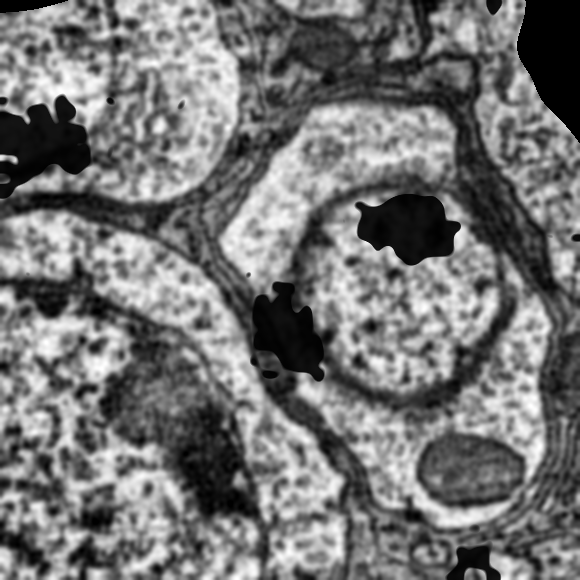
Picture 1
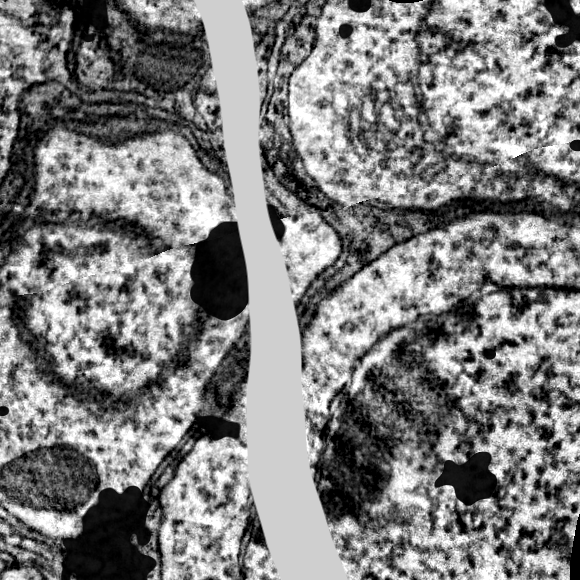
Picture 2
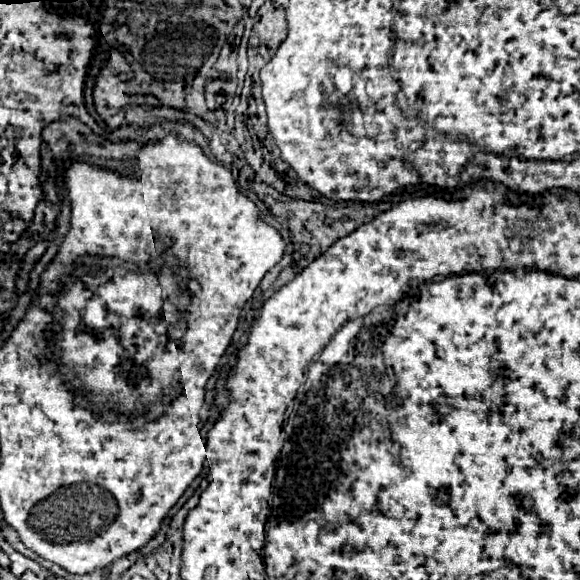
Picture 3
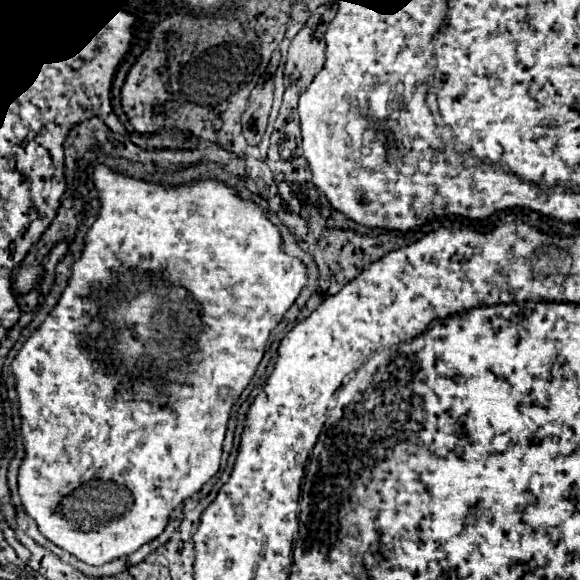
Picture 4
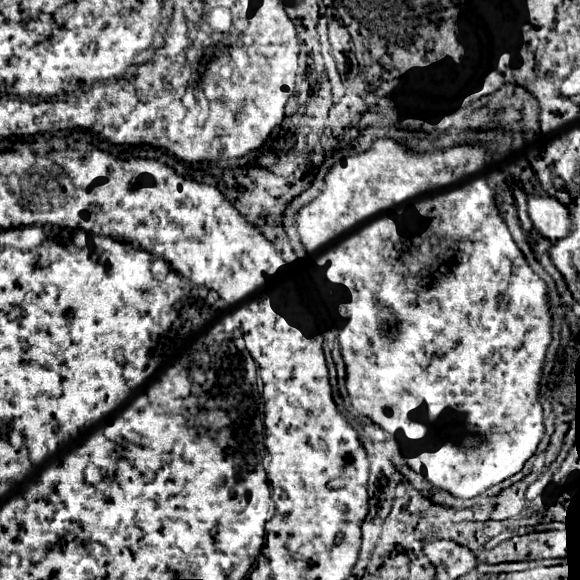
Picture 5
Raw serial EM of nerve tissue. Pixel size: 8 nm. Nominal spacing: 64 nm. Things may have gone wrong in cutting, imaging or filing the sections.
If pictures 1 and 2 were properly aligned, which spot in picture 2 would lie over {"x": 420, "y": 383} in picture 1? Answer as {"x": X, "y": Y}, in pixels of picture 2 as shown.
{"x": 91, "y": 396}

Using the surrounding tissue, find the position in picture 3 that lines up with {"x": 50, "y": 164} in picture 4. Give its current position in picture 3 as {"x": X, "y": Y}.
{"x": 28, "y": 171}

